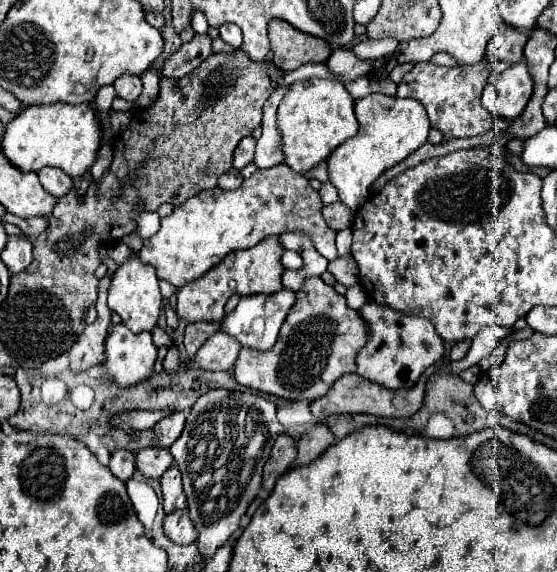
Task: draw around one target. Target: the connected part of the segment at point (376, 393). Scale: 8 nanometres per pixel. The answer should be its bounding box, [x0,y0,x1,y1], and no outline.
[312,373,424,419]

